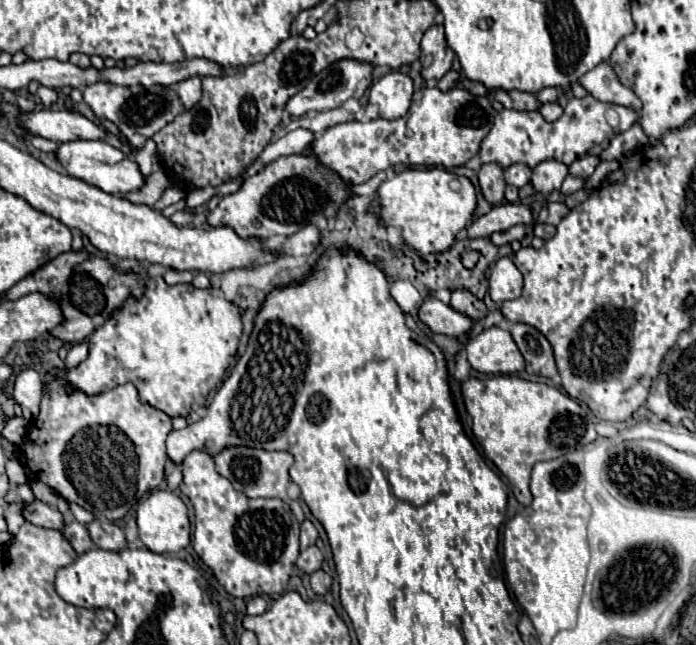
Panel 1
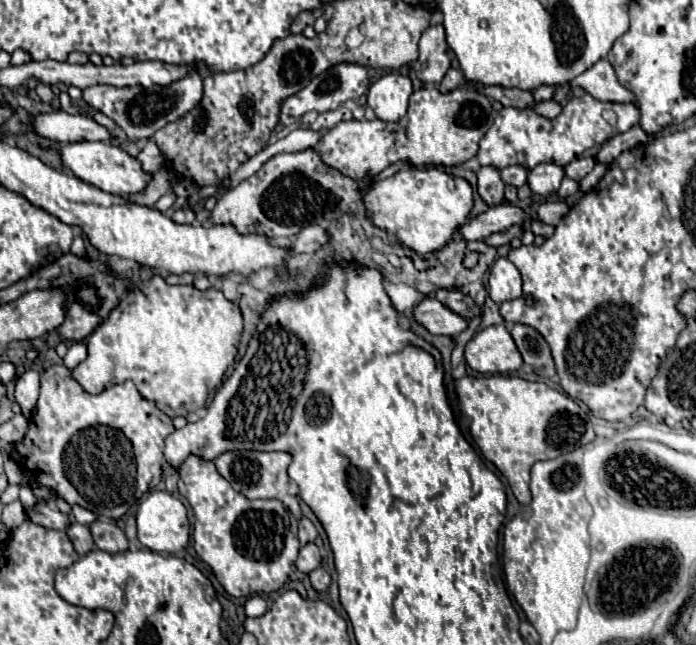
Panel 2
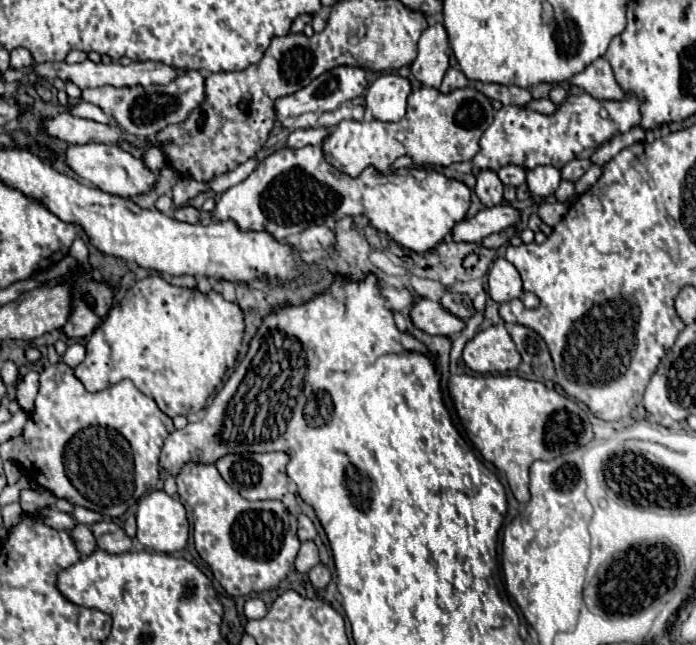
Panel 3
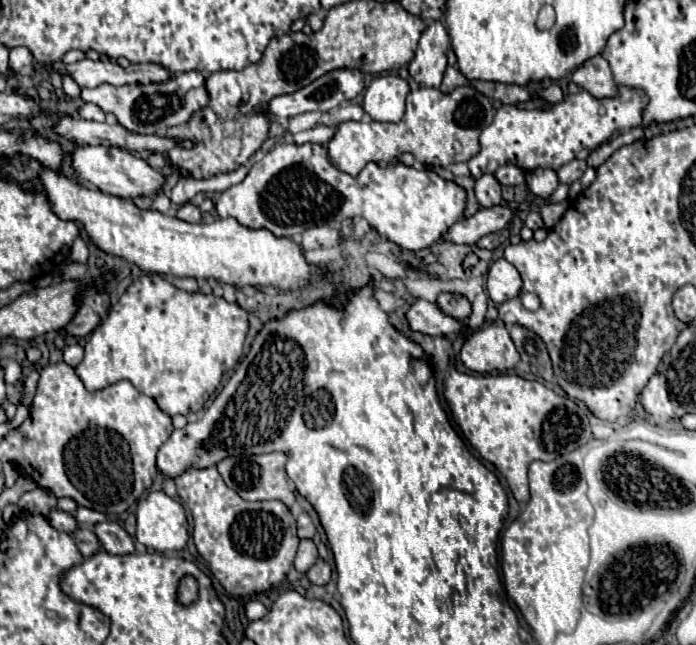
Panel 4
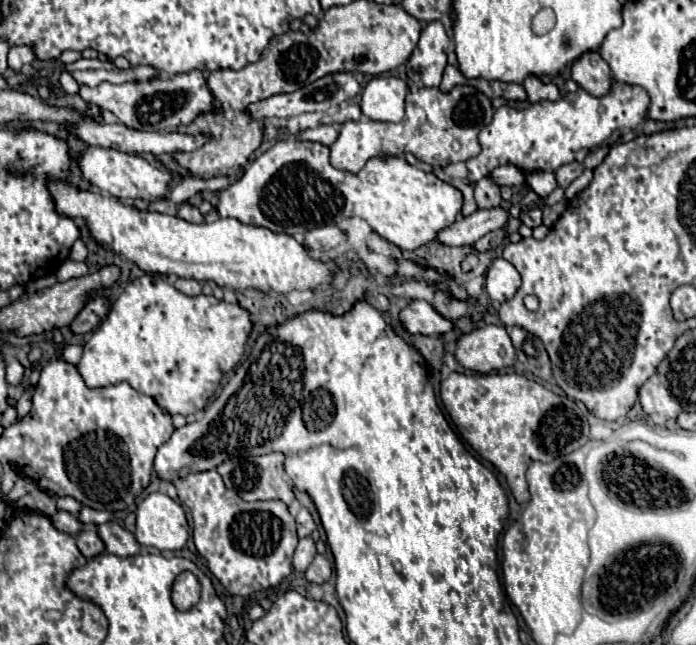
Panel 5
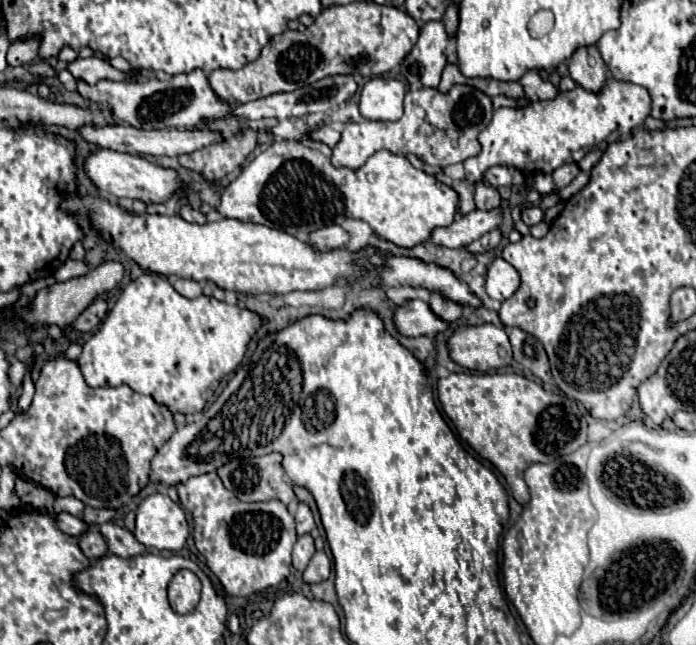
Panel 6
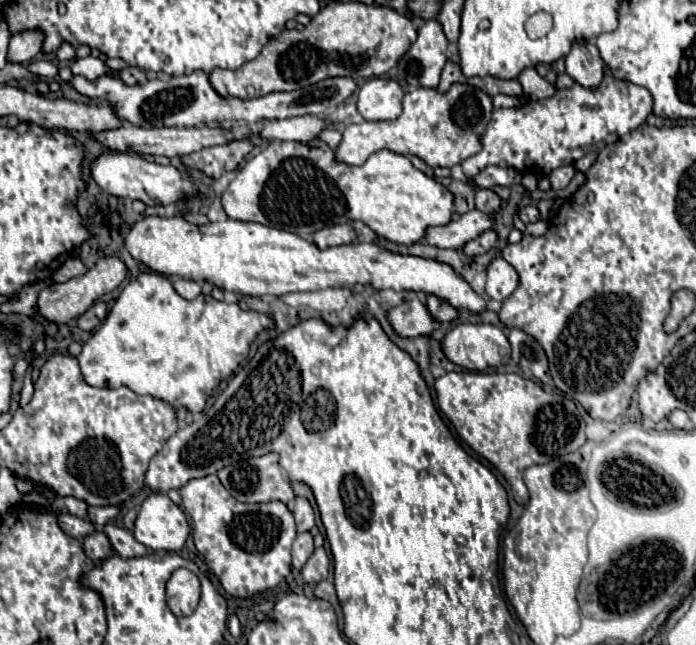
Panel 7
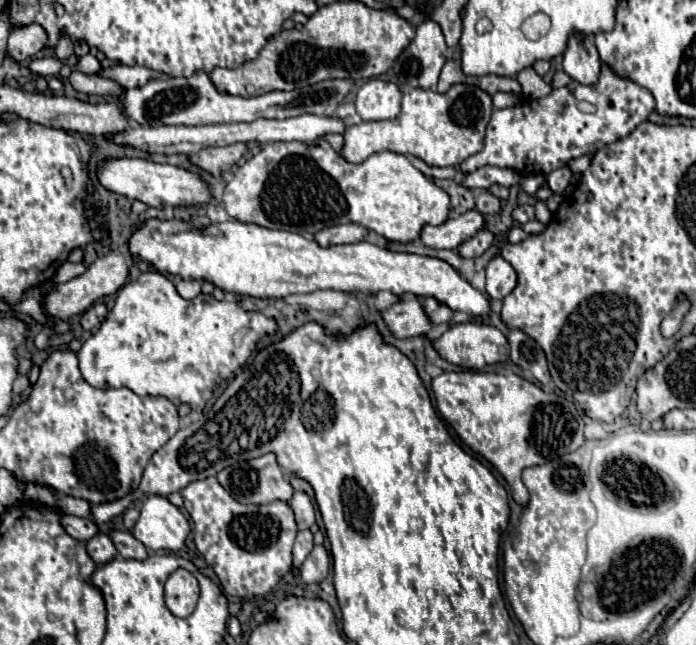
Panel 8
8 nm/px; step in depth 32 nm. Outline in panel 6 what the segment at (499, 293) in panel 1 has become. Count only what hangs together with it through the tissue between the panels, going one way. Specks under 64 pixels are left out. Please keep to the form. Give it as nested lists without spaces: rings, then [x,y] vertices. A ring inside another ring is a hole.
[[[496,258],[488,266],[486,274],[486,292],[490,298],[504,302],[508,300],[520,286],[520,276],[512,264],[508,264],[504,258]]]

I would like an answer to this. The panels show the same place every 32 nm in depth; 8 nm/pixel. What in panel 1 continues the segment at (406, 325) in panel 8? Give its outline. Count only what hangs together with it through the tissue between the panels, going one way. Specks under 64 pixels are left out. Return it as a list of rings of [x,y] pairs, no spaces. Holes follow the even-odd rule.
[[[428,298],[420,306],[420,320],[438,334],[446,336],[464,336],[472,330],[472,318],[462,312],[456,312],[450,304],[440,302],[438,298]]]

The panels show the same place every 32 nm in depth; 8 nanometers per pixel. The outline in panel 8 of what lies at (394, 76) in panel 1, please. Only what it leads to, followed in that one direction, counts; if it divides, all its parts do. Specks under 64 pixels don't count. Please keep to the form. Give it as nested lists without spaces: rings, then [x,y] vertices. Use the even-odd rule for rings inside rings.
[[[368,80],[356,94],[356,110],[362,120],[392,120],[400,114],[402,92],[394,82]]]

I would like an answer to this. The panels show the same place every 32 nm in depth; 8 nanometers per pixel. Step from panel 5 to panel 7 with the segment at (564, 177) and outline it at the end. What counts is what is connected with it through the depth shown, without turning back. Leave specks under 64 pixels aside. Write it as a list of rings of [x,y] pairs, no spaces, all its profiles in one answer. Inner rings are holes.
[[[568,164],[568,166],[560,166],[556,168],[552,174],[550,174],[550,182],[552,182],[552,190],[560,190],[560,188],[566,188],[568,182],[576,176],[576,168],[574,164]]]

